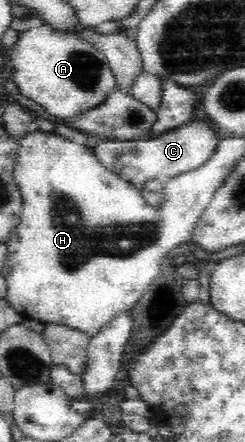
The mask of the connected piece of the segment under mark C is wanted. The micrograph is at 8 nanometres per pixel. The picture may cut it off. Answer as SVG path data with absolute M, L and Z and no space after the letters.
M195 121L183 126L163 131L150 138L125 141L109 140L95 145L92 153L97 160L135 188L144 189L149 180L163 180L189 172L203 166L216 152L215 131L204 121Z

